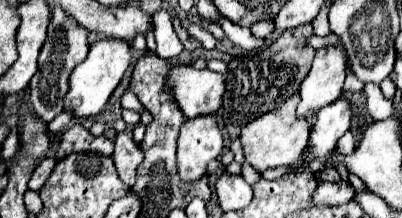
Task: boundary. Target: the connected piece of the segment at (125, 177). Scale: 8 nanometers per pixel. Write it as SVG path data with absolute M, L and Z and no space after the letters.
M127 125L126 130L116 136L116 148L114 148L114 154L112 154L116 170L118 170L118 176L128 188L134 184L136 166L144 158L144 153L133 141L133 130L134 126Z

